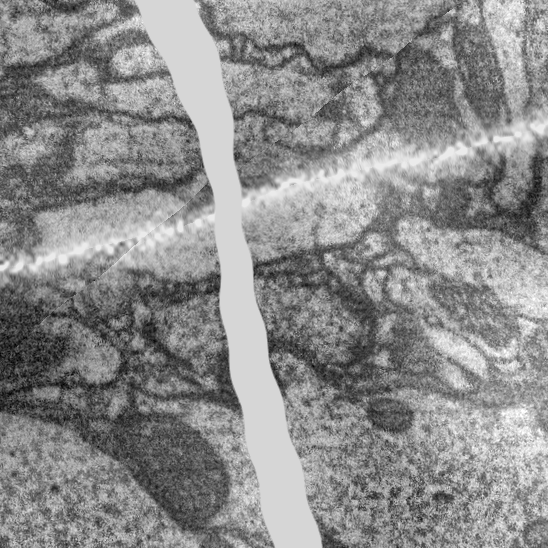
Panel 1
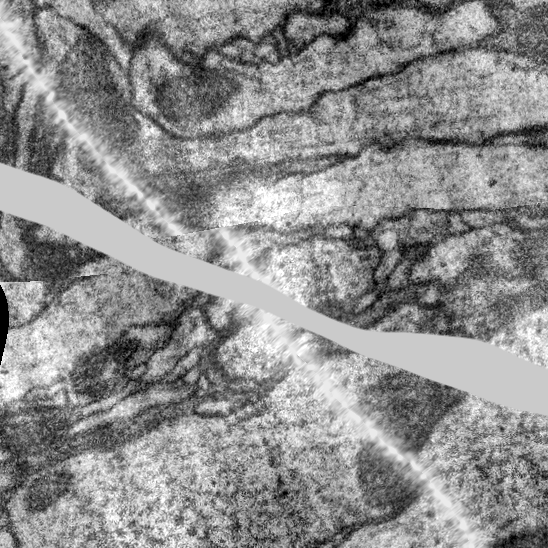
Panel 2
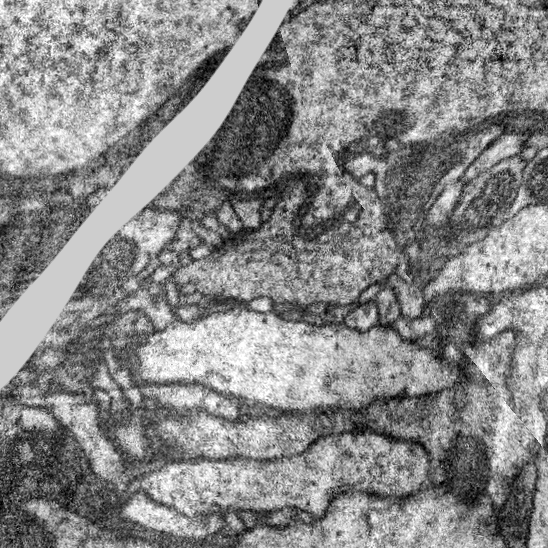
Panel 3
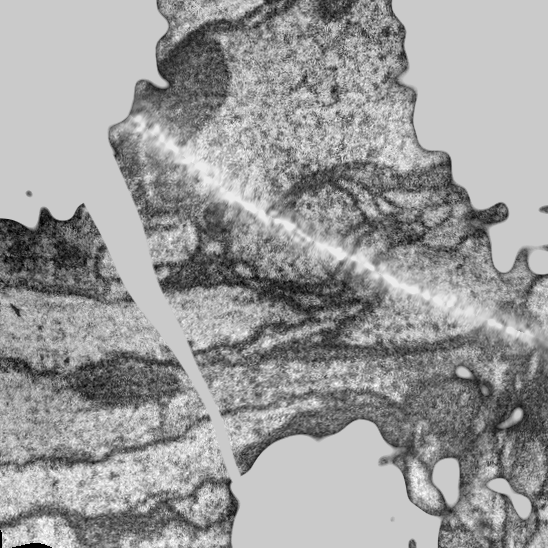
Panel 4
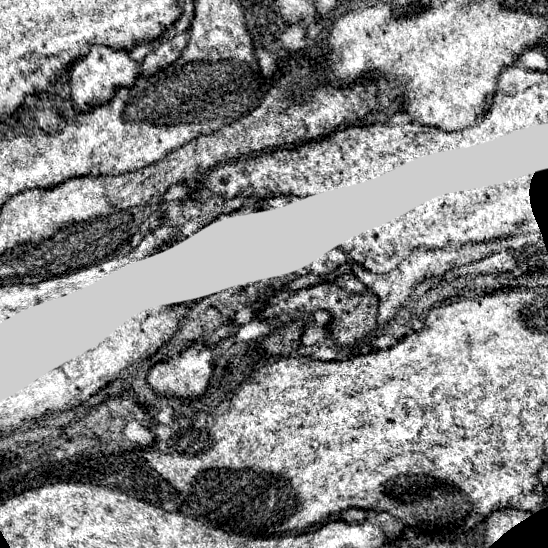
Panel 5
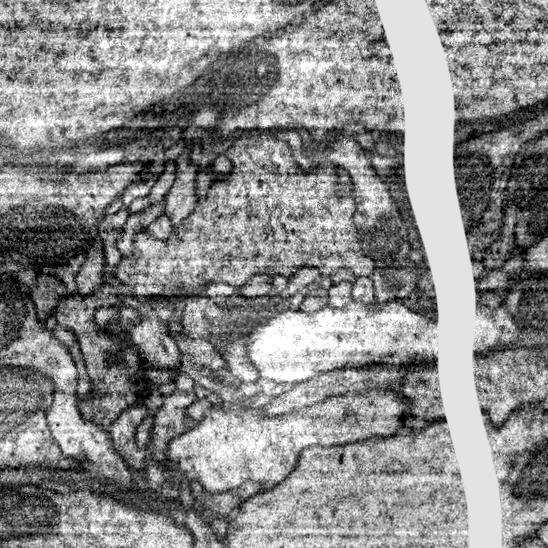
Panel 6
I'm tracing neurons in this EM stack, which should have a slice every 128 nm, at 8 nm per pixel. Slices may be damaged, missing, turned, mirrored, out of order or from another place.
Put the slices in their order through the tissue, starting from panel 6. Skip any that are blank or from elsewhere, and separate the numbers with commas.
6, 3, 1, 2, 4, 5

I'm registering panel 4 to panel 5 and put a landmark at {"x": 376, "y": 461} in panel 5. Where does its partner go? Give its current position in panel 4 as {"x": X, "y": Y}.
{"x": 293, "y": 57}

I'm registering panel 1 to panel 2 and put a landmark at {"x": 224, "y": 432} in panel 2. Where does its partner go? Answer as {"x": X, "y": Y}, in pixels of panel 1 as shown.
{"x": 369, "y": 404}

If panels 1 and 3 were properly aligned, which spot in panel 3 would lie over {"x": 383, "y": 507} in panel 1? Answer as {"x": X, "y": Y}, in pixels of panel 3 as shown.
{"x": 369, "y": 31}

